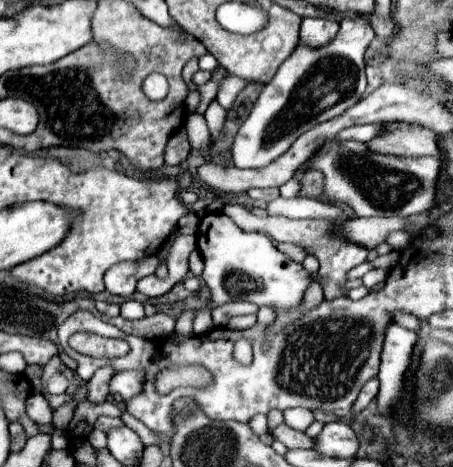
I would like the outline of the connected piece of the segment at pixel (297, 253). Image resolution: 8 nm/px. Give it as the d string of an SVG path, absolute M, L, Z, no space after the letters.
M278 244L278 250L284 252L290 260L296 260L296 262L302 262L306 258L306 252L294 244Z

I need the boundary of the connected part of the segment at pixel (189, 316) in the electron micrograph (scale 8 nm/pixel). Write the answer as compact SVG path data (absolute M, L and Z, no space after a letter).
M184 310L180 318L176 320L176 332L178 334L192 334L192 322L194 322L194 310Z

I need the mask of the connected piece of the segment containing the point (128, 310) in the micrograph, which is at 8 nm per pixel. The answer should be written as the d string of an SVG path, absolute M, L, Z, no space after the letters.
M136 300L124 302L120 306L120 316L128 318L128 320L140 320L140 318L144 318L144 306L142 306L142 302L136 302Z

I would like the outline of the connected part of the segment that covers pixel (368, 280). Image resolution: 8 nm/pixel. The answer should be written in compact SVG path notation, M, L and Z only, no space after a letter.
M370 270L362 276L362 284L370 290L376 284L382 284L388 278L388 270Z

